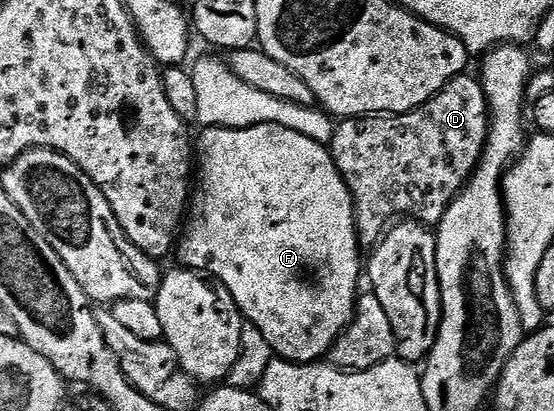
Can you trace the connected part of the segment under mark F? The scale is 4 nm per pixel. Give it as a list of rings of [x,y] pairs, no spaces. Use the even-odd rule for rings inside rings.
[[[277,122],[244,128],[209,126],[199,132],[200,139],[197,137],[194,142],[194,186],[200,191],[191,195],[186,225],[178,238],[179,265],[203,272],[222,283],[230,296],[234,296],[240,313],[251,325],[258,327],[262,336],[266,336],[266,344],[270,344],[275,357],[301,364],[319,363],[331,350],[341,332],[351,324],[352,316],[356,312],[358,291],[361,289],[360,278],[362,282],[362,247],[356,234],[356,203],[352,201],[352,193],[348,191],[346,180],[342,180],[334,164],[331,149],[325,143],[310,140],[310,136],[302,136],[302,132],[294,132],[294,128],[282,128],[282,124]]]

